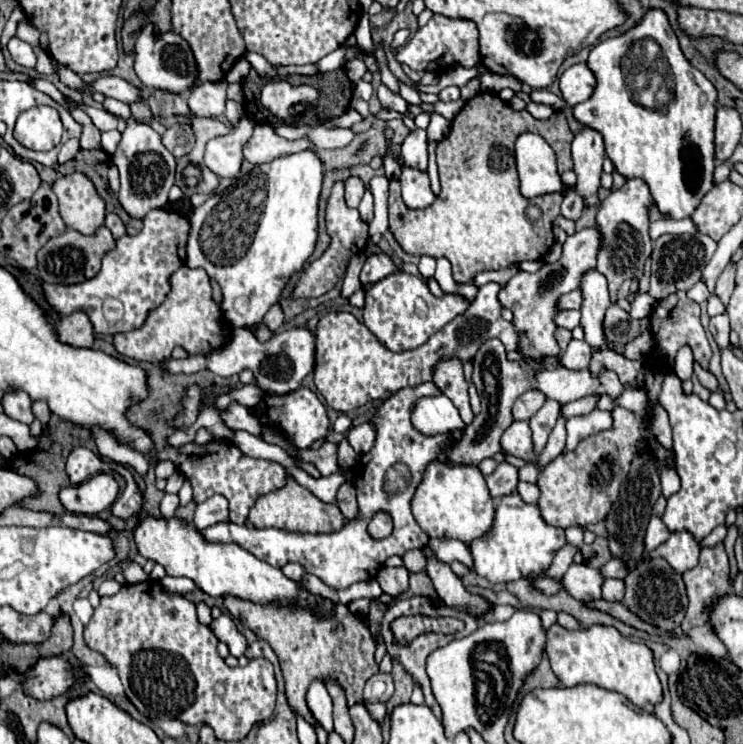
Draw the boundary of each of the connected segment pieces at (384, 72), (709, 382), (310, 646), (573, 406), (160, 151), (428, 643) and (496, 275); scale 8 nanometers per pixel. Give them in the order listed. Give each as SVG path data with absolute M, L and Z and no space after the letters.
M379 47L377 49L377 61L379 61L379 71L381 71L381 83L387 87L387 89L391 89L393 93L399 93L399 81L397 81L397 77L387 69L387 63L385 63L385 53L383 53L383 49Z
M695 363L695 375L703 387L707 387L709 391L717 391L717 379L707 369L703 369L699 363Z
M225 597L225 607L243 627L249 627L259 639L267 641L279 657L279 665L285 677L285 695L293 713L305 717L307 723L317 725L313 719L305 695L311 681L335 681L347 697L347 705L363 701L363 687L369 677L379 673L375 665L375 641L369 627L355 617L347 605L337 603L337 617L321 619L309 609L301 607L277 607L277 605L257 605L237 597Z
M587 395L587 397L581 397L569 405L563 405L563 413L565 417L579 417L579 415L589 415L593 409L597 409L597 403L599 403L601 395Z
M107 97L103 101L103 107L111 115L121 117L127 123L127 129L123 131L123 139L117 151L111 155L111 161L119 167L119 175L121 175L121 189L117 193L117 199L131 217L143 219L151 209L159 209L167 205L169 201L167 193L175 179L175 157L163 147L159 133L153 131L151 125L141 123L133 117L129 105Z
M385 629L379 631L381 633L381 639L387 647L387 655L391 659L397 659L403 669L421 685L423 689L423 695L425 695L425 705L435 713L437 719L441 719L441 709L431 693L431 685L429 685L429 677L425 677L425 669L423 669L423 663L425 663L425 657L439 647L439 637L435 633L423 633L419 635L411 645L407 647L401 647L401 645L395 645L393 643L393 637L391 633L387 633Z
M518 263L509 266L509 269L505 269L505 271L485 271L485 273L479 273L479 275L473 279L473 283L475 283L477 287L481 287L481 285L485 285L485 283L491 283L491 281L503 285L503 283L507 283L518 271Z

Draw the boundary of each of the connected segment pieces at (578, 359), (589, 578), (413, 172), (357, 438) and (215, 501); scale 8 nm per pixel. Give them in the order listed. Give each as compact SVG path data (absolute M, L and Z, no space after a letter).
M571 341L567 345L567 349L561 355L561 365L565 369L585 369L589 365L589 357L591 357L593 349L589 349L589 345L585 345L585 341Z
M571 565L563 577L565 591L577 601L593 601L601 597L601 585L605 577L591 565Z
M405 167L399 181L401 181L403 203L409 209L425 209L435 201L435 195L431 193L429 187L427 173L417 173L417 169Z
M369 423L357 425L347 433L347 439L349 439L349 443L357 455L367 453L373 447L373 427Z
M213 495L211 499L197 505L195 515L193 515L193 525L197 529L205 529L209 525L221 523L221 521L227 521L227 519L229 519L229 507L227 507L225 497Z

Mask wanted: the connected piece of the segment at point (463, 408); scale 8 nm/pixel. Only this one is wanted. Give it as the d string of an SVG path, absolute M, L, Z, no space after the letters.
M457 359L441 361L441 365L437 365L437 369L435 369L433 383L443 391L443 395L447 395L453 401L453 405L461 413L461 419L469 425L469 421L473 421L473 411L469 405L467 381L463 377L461 361L457 361Z

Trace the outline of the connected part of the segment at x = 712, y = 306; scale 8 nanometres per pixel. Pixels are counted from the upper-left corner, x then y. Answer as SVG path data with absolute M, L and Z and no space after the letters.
M711 295L711 297L707 299L707 311L709 311L709 317L723 315L723 313L725 313L725 305L723 305L723 301L721 301L717 295Z

